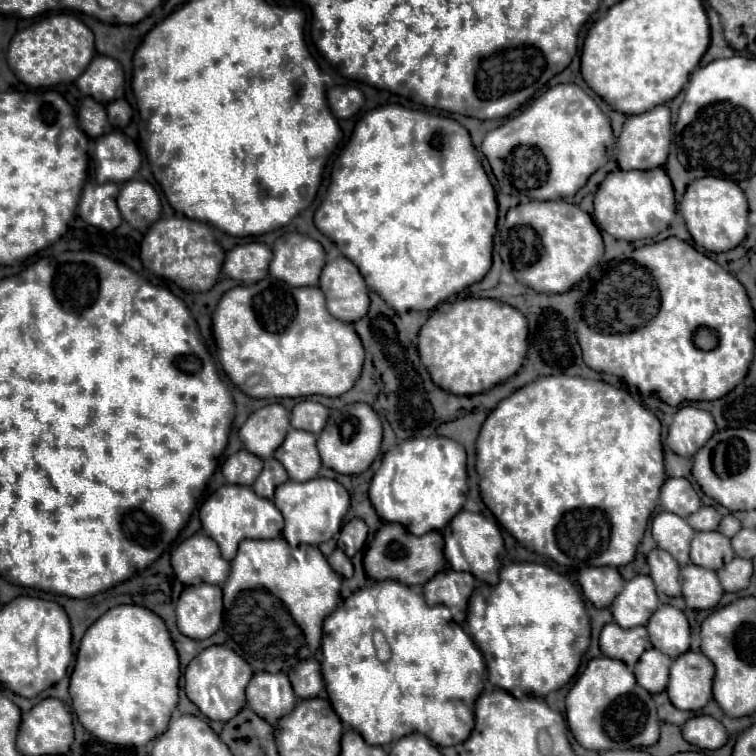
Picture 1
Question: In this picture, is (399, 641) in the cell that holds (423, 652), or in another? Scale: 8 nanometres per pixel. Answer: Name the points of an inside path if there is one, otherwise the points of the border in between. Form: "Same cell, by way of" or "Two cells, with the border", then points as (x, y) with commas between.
Same cell, by way of (411, 646)

